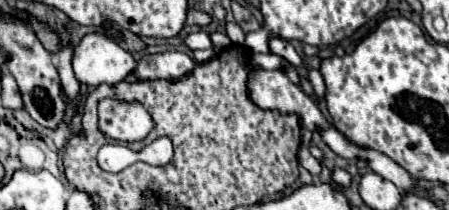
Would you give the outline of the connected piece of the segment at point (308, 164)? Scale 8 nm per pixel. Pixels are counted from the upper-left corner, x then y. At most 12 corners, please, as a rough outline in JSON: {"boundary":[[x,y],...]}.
{"boundary":[[300,147],[298,159],[314,179],[322,165],[310,155],[308,147]]}

